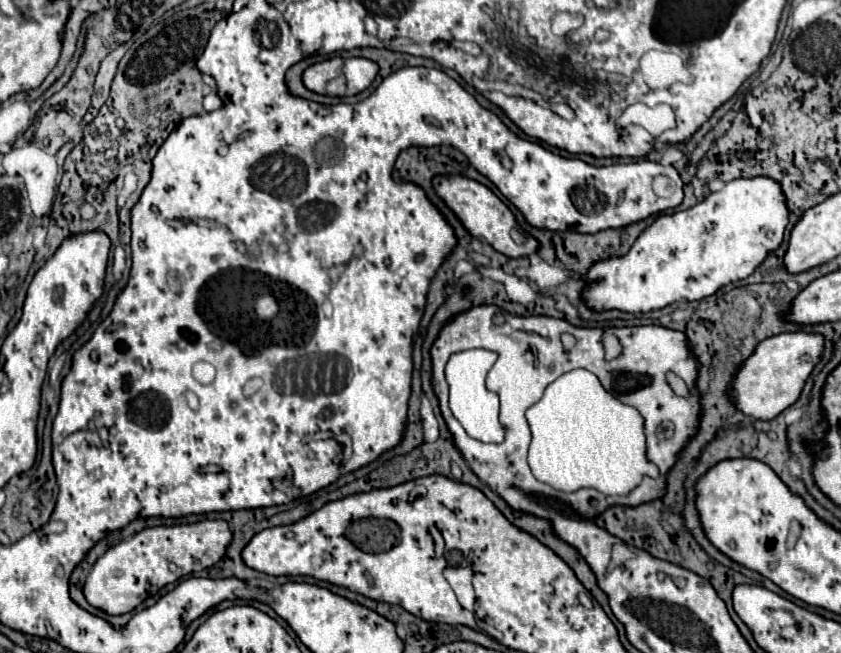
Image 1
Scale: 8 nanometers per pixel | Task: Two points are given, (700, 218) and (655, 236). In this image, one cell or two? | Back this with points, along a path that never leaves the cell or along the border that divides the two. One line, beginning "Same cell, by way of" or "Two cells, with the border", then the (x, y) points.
Same cell, by way of (681, 234)

